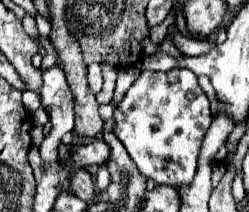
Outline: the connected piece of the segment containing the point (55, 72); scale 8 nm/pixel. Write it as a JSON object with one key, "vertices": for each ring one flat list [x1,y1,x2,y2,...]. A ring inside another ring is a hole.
{"vertices":[[50,67,42,71,40,101,52,123,46,139,38,147,40,157,44,161,56,161,60,139,74,129,72,93,68,91,68,85,64,83,64,73,60,71,60,67]]}

